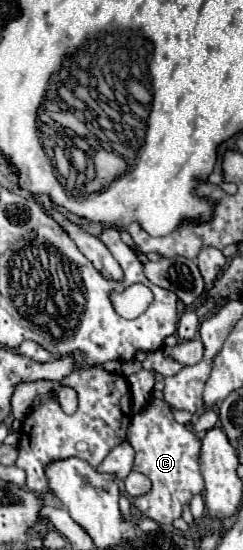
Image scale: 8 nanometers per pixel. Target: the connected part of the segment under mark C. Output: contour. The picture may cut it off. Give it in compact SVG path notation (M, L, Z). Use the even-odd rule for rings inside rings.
M153 398L146 408L133 414L127 440L135 448L133 470L145 474L151 480L151 490L135 496L133 506L137 508L137 512L155 520L157 524L171 524L181 516L181 506L195 494L201 494L205 490L203 476L199 472L201 440L187 426L179 424L173 418L169 406L157 398Z

